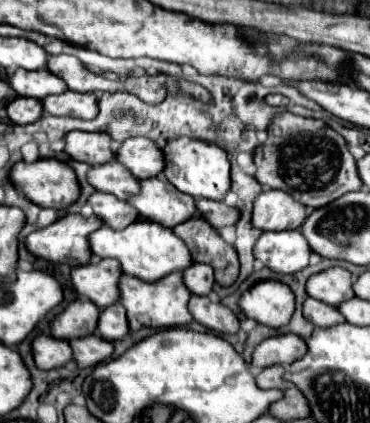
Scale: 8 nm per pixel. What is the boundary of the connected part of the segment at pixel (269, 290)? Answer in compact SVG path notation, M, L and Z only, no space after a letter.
M262 280L242 292L238 306L248 318L278 328L294 314L294 294L278 280Z

